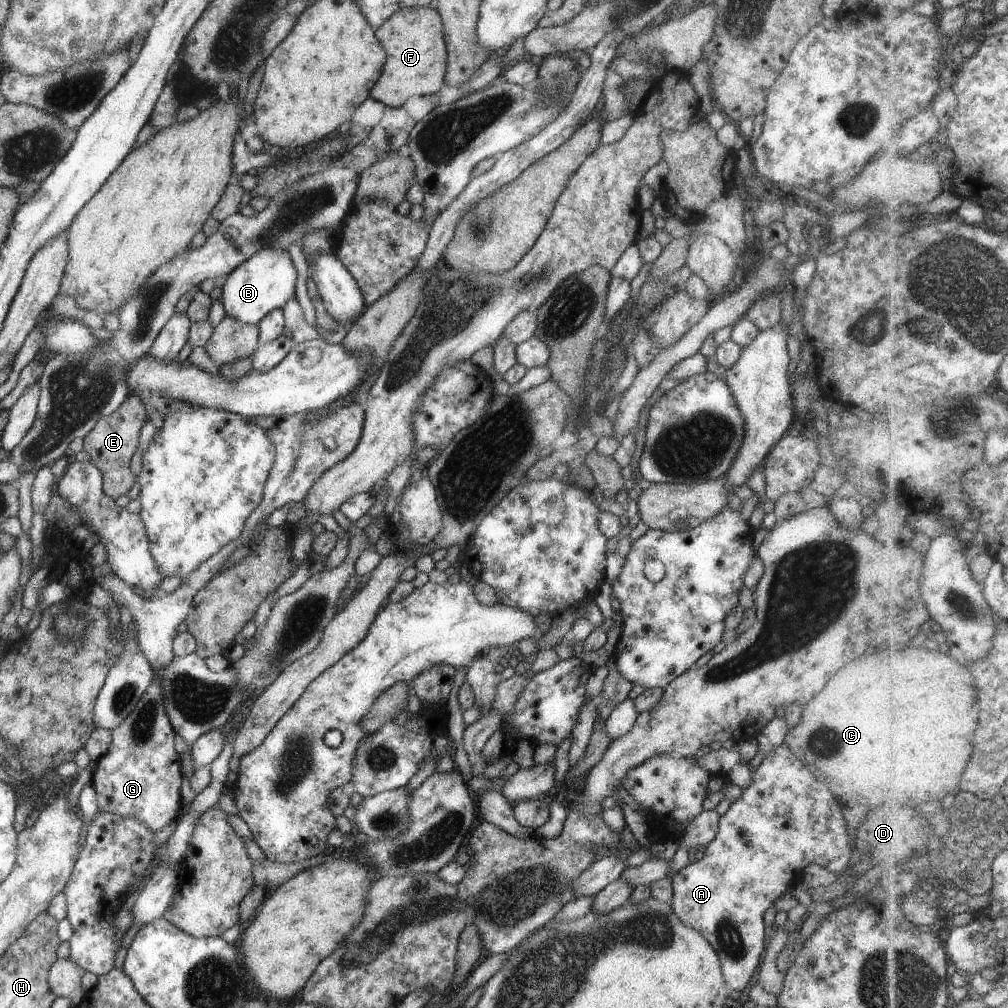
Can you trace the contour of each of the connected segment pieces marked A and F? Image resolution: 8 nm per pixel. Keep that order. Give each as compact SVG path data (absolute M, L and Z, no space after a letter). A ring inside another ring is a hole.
M775 746L773 750L769 750L769 754L764 756L761 760L761 764L751 772L751 782L745 786L741 796L737 800L731 801L731 806L727 808L727 812L719 818L717 832L715 832L715 837L707 846L703 852L703 858L697 860L695 863L690 863L684 868L681 868L678 872L675 872L671 876L671 885L673 892L671 893L671 900L669 904L677 919L683 922L685 925L689 925L690 928L697 930L700 936L705 938L705 941L715 950L717 958L719 960L719 966L721 966L721 976L723 976L723 982L725 986L731 991L732 995L737 994L753 977L753 972L755 968L761 966L759 957L763 955L765 946L765 931L767 925L763 920L763 912L773 905L776 898L779 898L782 893L786 893L786 886L790 883L796 881L800 878L801 873L808 864L817 864L823 866L828 870L829 873L833 873L835 876L840 876L840 874L845 874L846 869L848 873L851 873L851 865L854 865L852 860L849 860L849 856L852 856L851 852L851 836L849 835L850 829L846 824L846 821L842 816L841 804L839 804L833 794L830 794L829 790L821 784L821 782L815 780L813 774L805 768L805 764L793 756L789 752L787 746Z
M432 5L395 11L374 31L374 36L381 44L386 60L368 97L385 107L401 107L410 97L433 95L441 89L446 68L446 46L441 18Z

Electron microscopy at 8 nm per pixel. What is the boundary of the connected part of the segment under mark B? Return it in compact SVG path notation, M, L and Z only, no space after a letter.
M261 248L227 275L219 302L223 306L225 316L233 318L233 322L237 320L241 324L256 326L265 314L282 308L289 298L295 297L295 282L296 270L288 252Z

